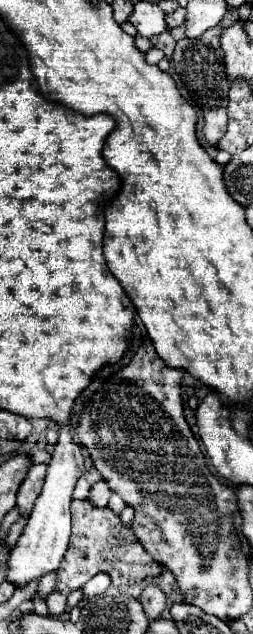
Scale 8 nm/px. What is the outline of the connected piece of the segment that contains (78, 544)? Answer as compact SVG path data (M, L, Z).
M73 500L71 516L73 516L71 544L57 570L57 586L47 598L47 608L51 616L59 616L65 610L67 592L79 590L97 572L107 572L111 576L113 586L135 584L147 578L157 578L163 572L163 566L157 560L153 560L149 552L141 546L141 542L133 534L133 528L125 526L121 518L113 514L113 510L97 508L91 500Z

